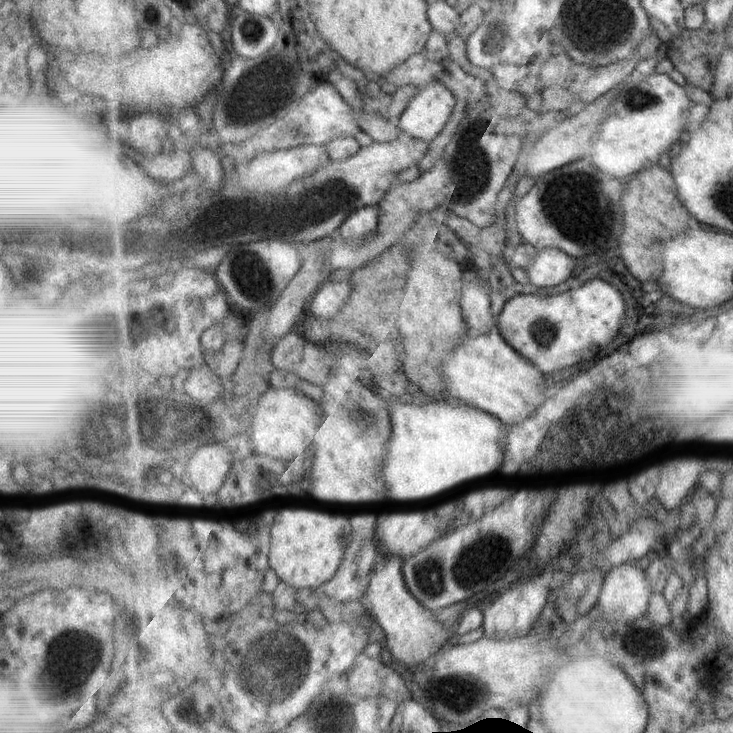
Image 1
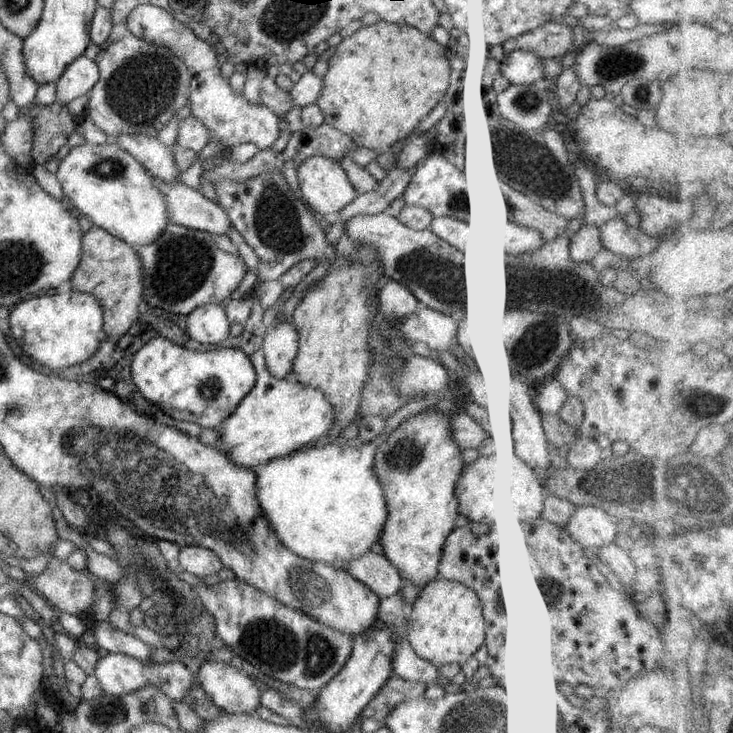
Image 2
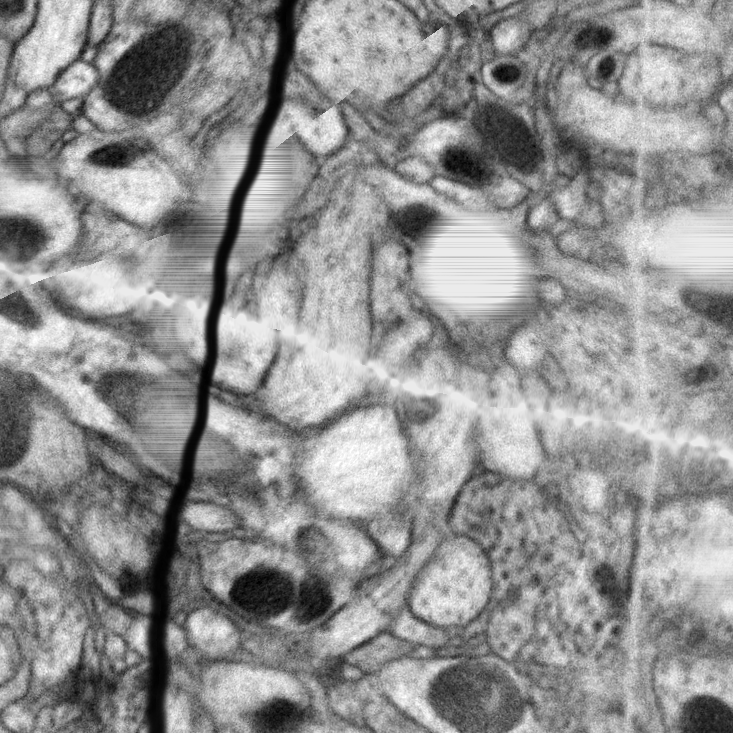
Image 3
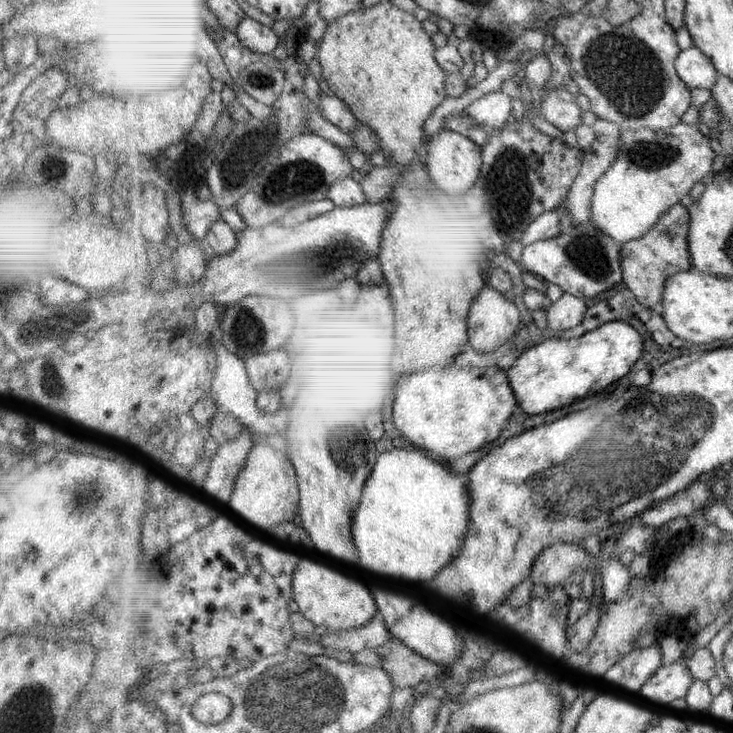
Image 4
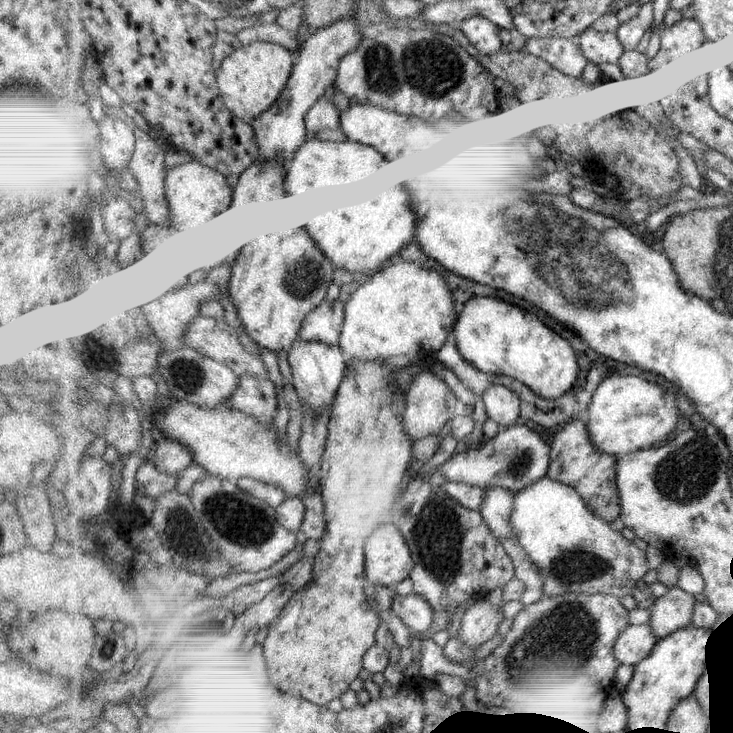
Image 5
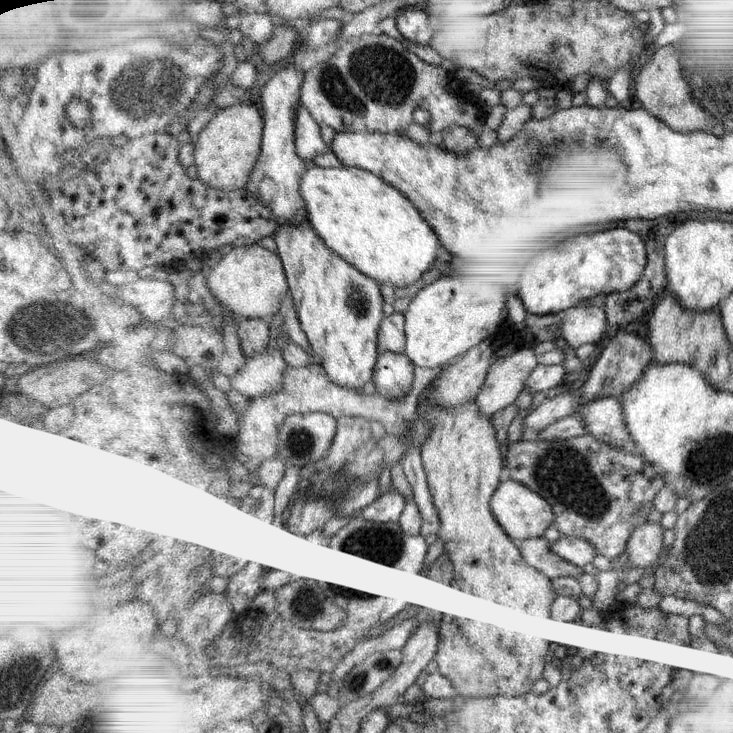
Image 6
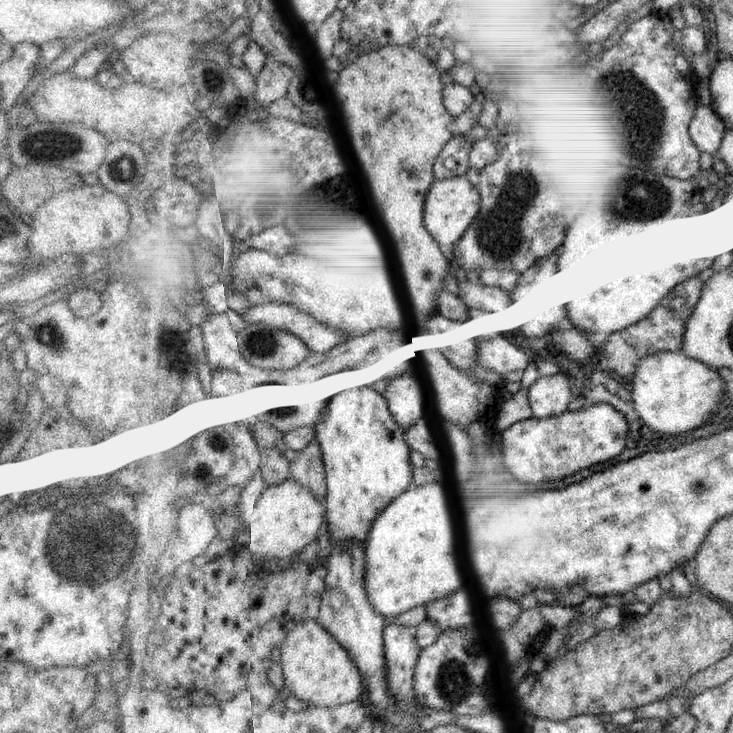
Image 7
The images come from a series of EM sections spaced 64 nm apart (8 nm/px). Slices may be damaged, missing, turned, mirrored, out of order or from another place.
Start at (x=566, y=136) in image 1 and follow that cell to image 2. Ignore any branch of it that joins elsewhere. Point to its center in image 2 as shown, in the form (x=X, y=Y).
(x=188, y=207)

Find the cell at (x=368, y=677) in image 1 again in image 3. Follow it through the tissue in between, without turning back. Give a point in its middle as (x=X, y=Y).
(x=384, y=719)

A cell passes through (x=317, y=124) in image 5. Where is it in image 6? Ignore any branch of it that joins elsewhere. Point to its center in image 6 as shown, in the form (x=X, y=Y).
(x=309, y=142)

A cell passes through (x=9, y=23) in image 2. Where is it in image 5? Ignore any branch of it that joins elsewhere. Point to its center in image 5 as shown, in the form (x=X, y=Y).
(x=689, y=723)

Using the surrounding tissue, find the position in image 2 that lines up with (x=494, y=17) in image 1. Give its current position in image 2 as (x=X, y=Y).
(x=251, y=98)

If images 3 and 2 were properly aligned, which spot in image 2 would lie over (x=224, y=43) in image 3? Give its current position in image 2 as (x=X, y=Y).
(x=213, y=82)

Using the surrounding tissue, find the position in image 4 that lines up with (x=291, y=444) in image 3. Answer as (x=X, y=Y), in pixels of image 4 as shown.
(x=485, y=474)

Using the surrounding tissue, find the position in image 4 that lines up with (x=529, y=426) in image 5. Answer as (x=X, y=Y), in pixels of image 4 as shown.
(x=594, y=294)

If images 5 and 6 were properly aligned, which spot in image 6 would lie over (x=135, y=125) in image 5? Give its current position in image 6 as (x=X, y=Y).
(x=161, y=273)

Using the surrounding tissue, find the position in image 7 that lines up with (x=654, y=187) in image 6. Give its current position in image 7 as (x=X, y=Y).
(x=663, y=482)

